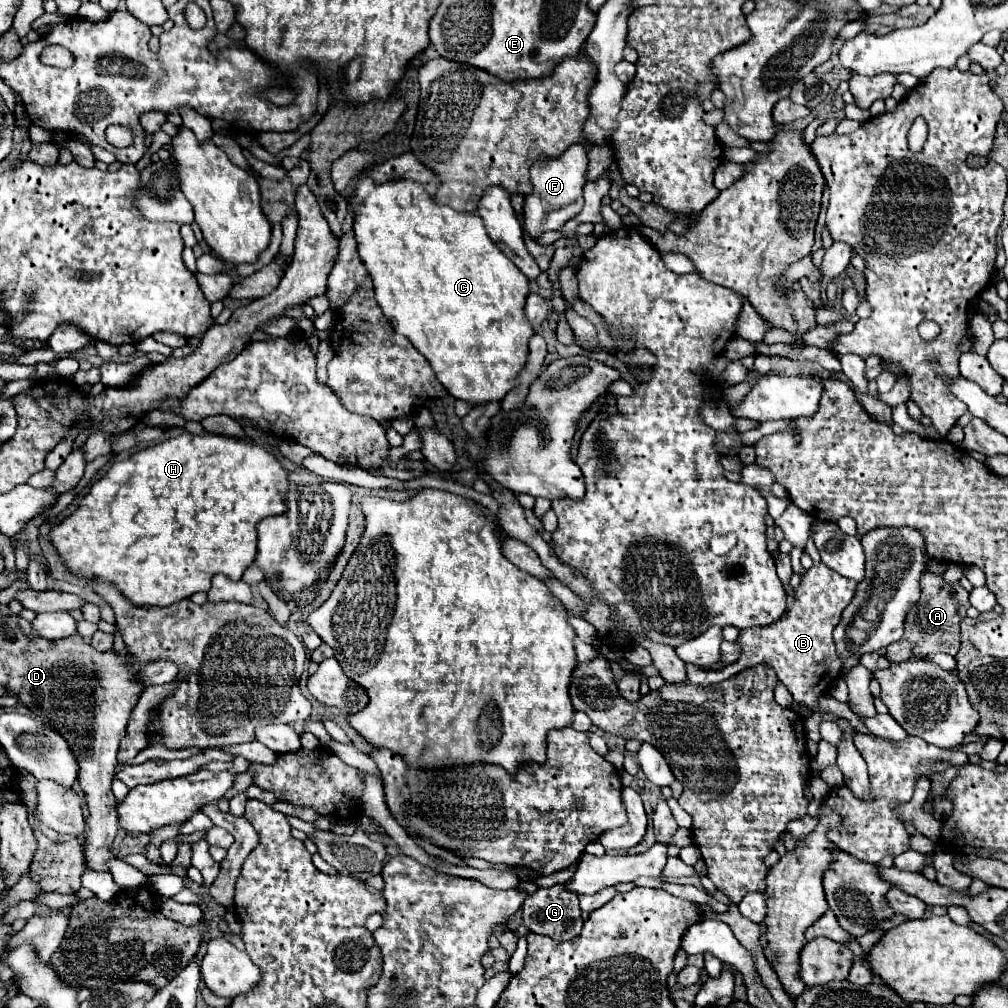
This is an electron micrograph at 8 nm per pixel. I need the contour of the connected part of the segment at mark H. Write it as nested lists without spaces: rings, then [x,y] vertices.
[[[181,433],[177,437],[163,441],[163,443],[141,449],[123,461],[113,463],[113,467],[107,471],[107,475],[101,477],[91,487],[91,491],[83,497],[79,509],[51,529],[51,541],[57,547],[65,565],[69,567],[69,571],[73,571],[81,577],[87,577],[87,579],[107,579],[107,581],[115,583],[121,589],[121,593],[139,607],[141,605],[165,607],[165,605],[171,605],[175,601],[181,601],[185,597],[191,597],[197,591],[209,591],[211,579],[217,573],[227,575],[231,581],[241,579],[243,571],[253,563],[255,553],[257,553],[257,523],[265,517],[283,515],[287,511],[287,501],[285,501],[287,491],[289,491],[287,489],[287,485],[289,485],[287,475],[289,475],[289,471],[281,465],[281,461],[273,453],[265,451],[261,445],[257,445],[251,439],[211,435],[211,433],[207,433],[207,435],[185,435],[185,433]]]

